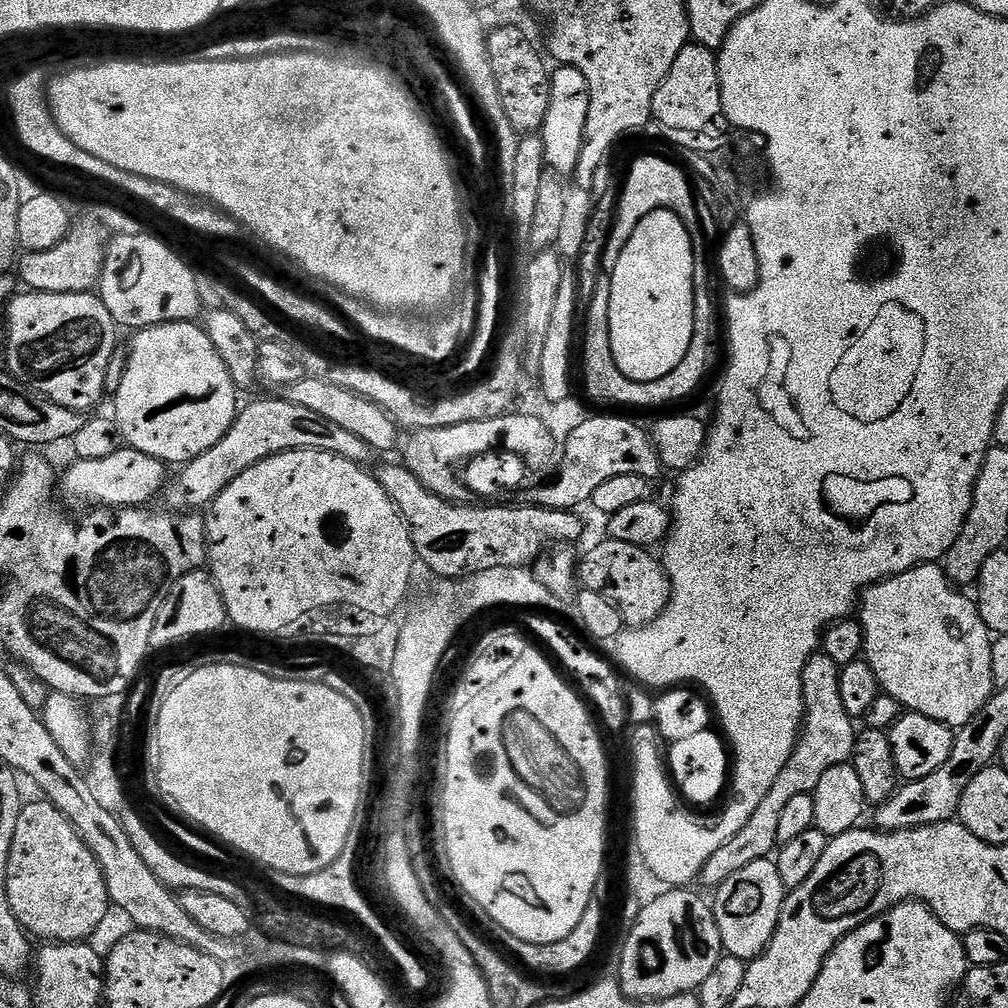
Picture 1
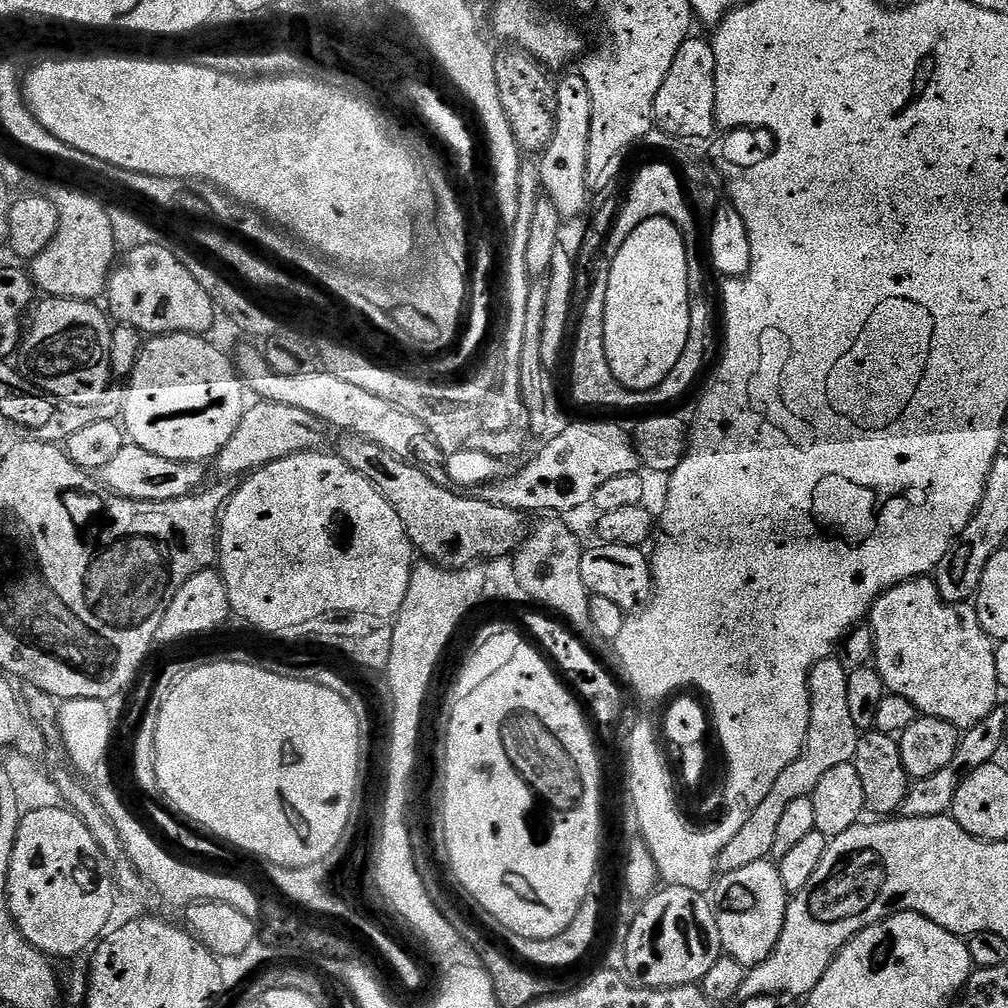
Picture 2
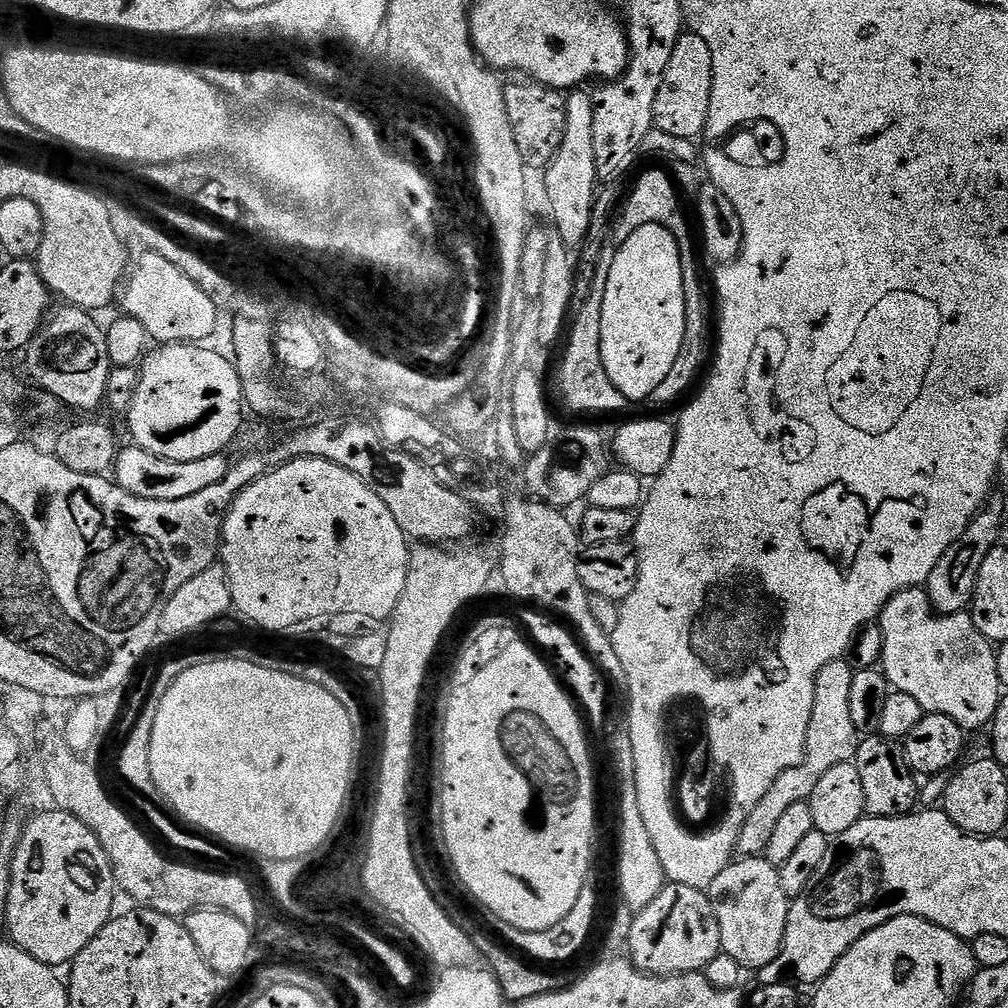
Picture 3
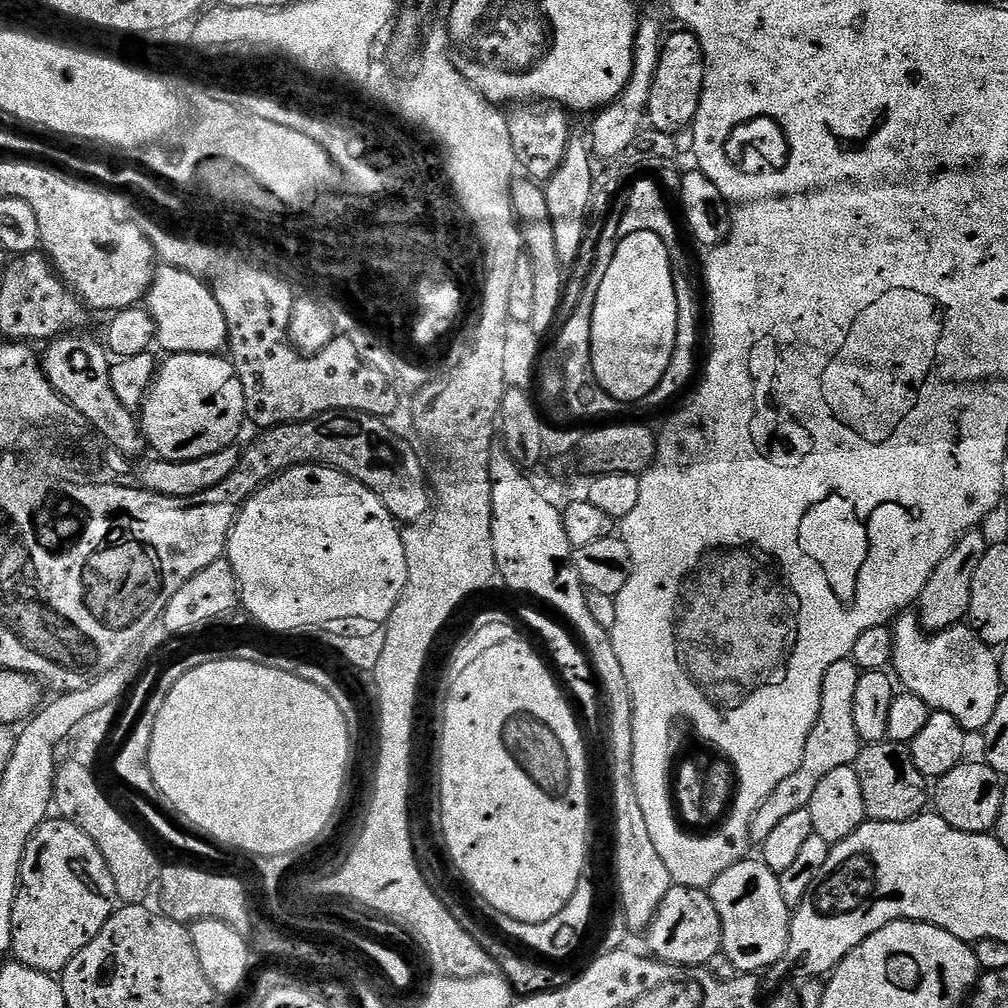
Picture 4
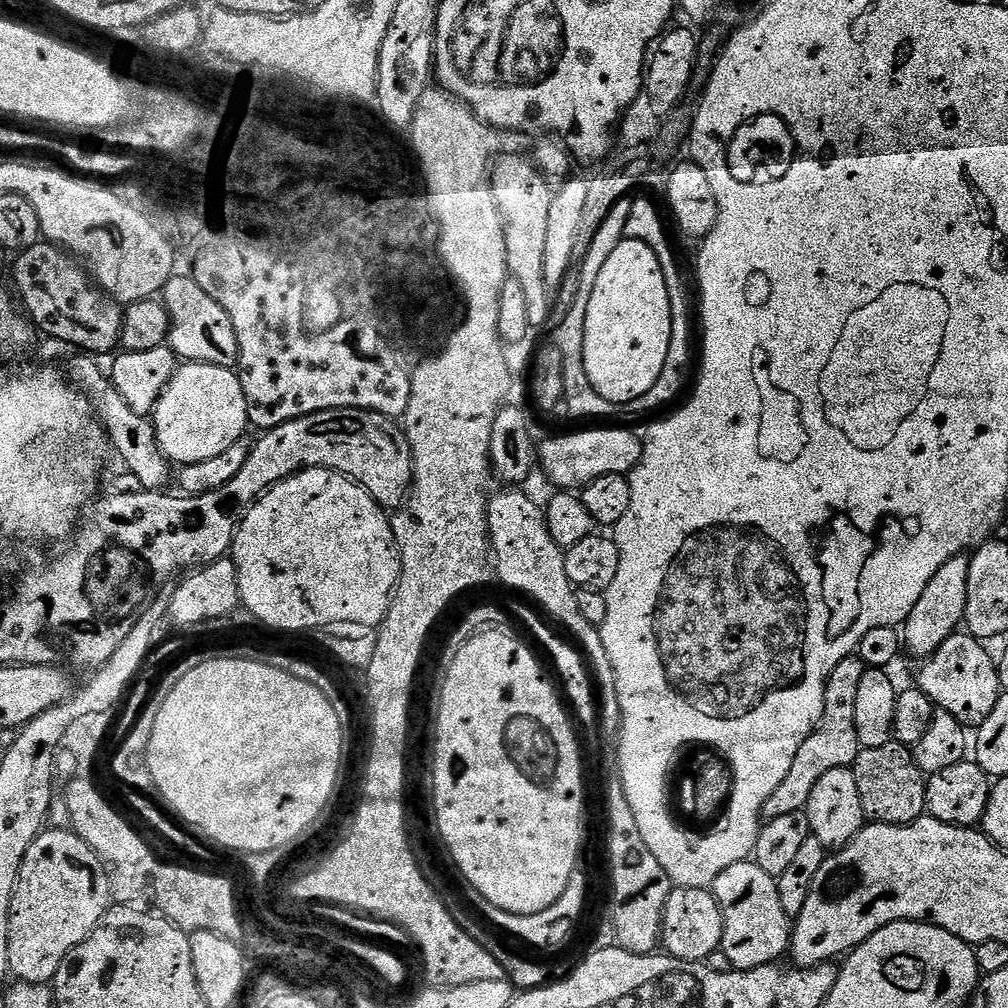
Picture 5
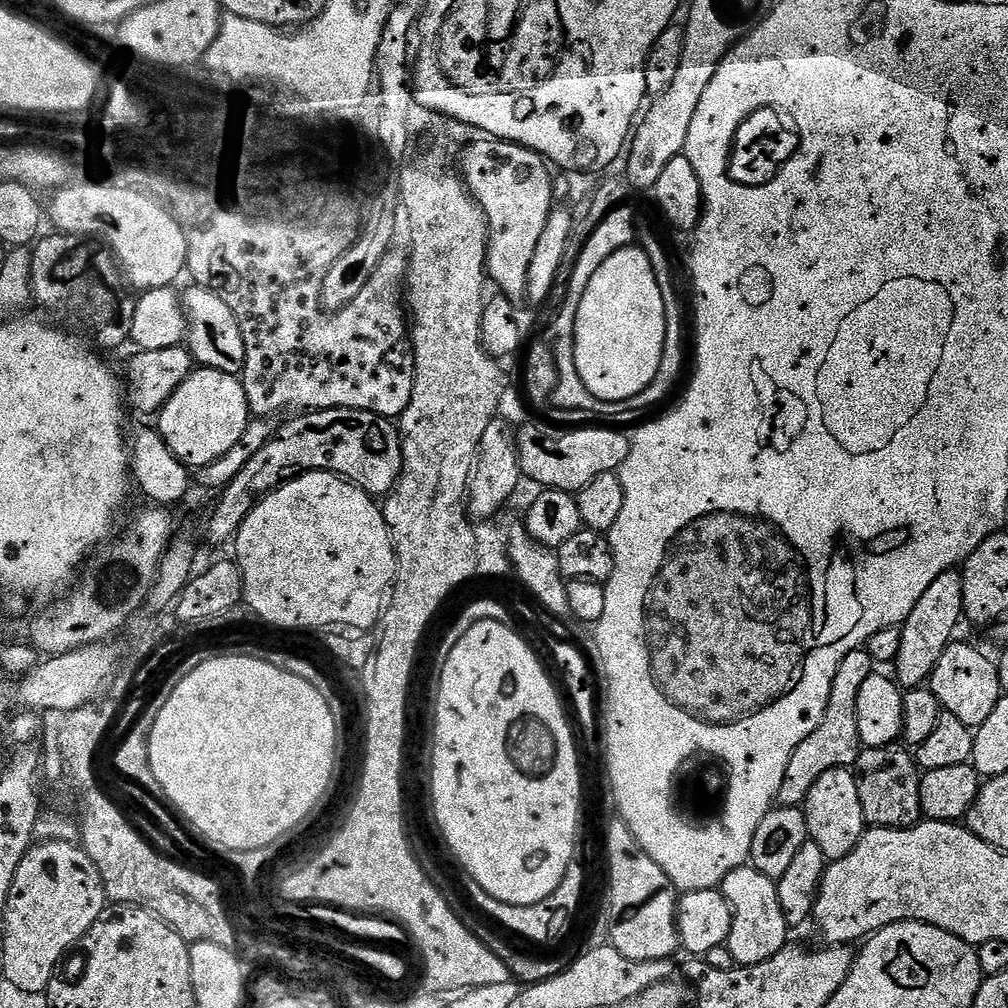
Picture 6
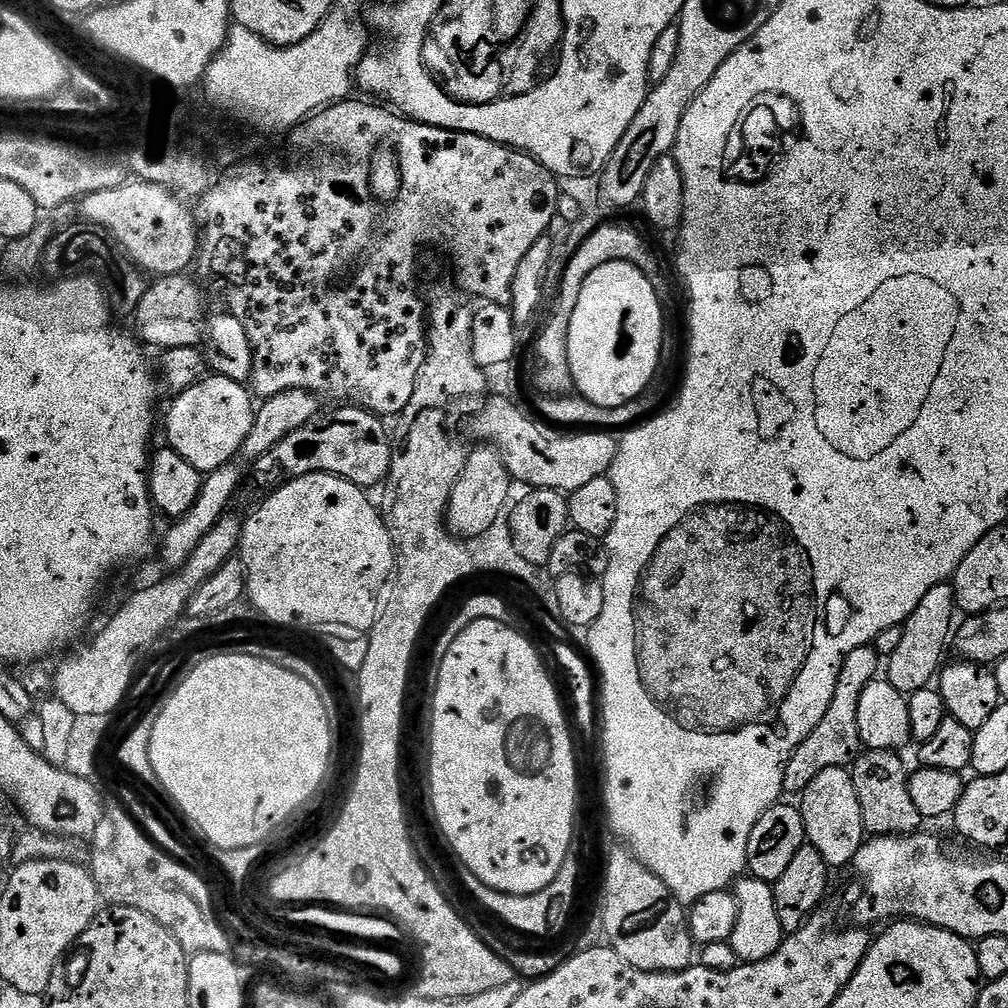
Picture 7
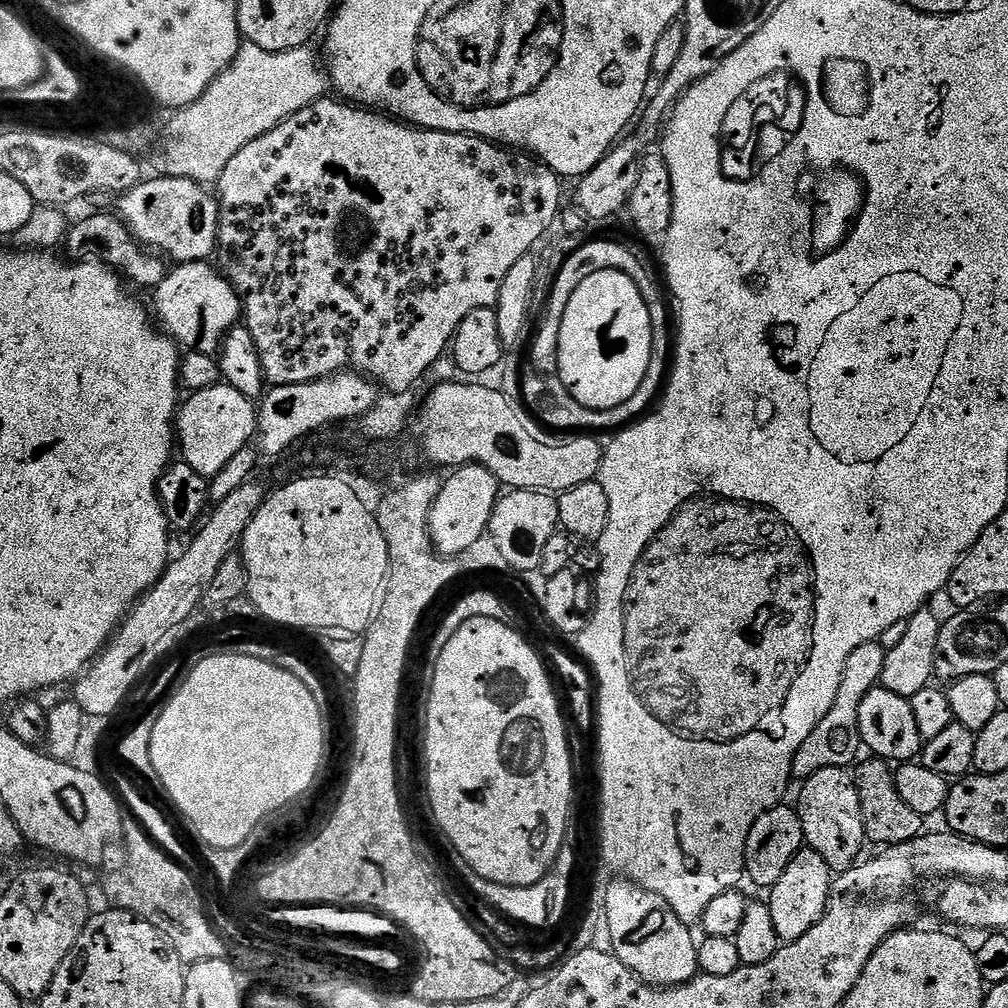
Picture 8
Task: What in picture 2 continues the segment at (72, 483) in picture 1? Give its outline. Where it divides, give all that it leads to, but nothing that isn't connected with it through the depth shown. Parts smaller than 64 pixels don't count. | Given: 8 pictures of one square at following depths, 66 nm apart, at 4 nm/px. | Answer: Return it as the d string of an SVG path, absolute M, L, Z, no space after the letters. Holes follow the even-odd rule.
M128 442L120 446L102 469L107 491L124 496L128 500L145 500L146 502L166 502L190 496L201 487L204 480L203 463L195 460L171 460L158 458L158 454L150 454L150 450L142 450L134 443Z

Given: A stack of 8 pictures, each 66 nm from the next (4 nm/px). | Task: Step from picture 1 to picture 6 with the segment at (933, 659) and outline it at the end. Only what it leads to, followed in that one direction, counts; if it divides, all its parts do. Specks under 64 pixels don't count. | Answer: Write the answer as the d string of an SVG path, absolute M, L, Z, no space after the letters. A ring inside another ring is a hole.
M959 642L949 644L948 649L942 654L938 666L932 671L930 687L938 698L941 709L954 714L954 718L966 722L966 726L973 730L980 728L982 722L990 718L1002 695L996 660L984 652L979 652L972 644Z

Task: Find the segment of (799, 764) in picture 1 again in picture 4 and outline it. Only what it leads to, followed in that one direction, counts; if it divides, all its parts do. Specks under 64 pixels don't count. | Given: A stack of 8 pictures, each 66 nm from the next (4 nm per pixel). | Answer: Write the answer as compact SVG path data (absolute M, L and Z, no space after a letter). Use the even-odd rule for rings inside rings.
M850 658L842 662L834 662L834 666L830 666L830 670L826 670L826 678L822 678L822 698L820 699L818 722L814 726L814 730L810 730L810 738L806 738L806 750L802 754L802 766L798 766L798 770L794 770L794 774L790 774L790 778L784 779L775 788L774 794L770 794L770 798L766 798L766 802L762 802L762 806L754 814L754 818L750 822L750 841L753 845L762 846L766 842L766 837L788 815L795 814L797 810L807 808L810 798L814 798L814 790L818 790L818 782L822 782L822 778L826 778L826 774L831 774L833 770L838 770L838 766L855 765L862 747L858 729L854 727L854 693L858 690L860 674L859 666Z

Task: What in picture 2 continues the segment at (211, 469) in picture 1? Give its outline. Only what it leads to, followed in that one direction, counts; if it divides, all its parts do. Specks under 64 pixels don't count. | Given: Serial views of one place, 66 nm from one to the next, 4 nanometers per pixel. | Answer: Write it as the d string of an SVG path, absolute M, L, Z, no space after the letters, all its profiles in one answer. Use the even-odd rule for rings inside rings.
M263 402L253 405L253 408L252 405L245 407L238 430L234 430L230 442L226 442L226 446L222 446L222 450L214 457L214 465L224 476L243 477L287 456L319 449L328 440L328 424L322 422L322 418L314 418L314 414L306 414L306 410Z

